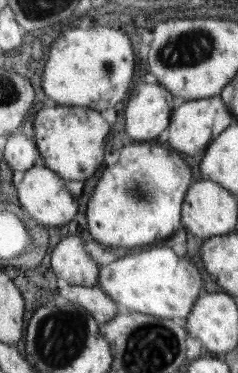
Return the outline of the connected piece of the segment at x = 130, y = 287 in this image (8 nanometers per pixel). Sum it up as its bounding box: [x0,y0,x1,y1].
[99,247,202,319]

